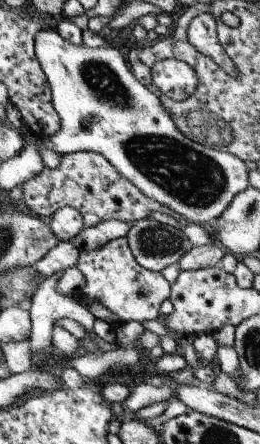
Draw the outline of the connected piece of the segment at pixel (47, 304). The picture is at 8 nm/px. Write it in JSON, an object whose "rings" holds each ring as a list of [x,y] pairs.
{"rings":[[[63,270],[56,271],[45,278],[43,281],[38,283],[34,294],[31,295],[30,303],[27,305],[28,312],[30,313],[30,334],[29,334],[29,345],[30,352],[32,353],[32,361],[37,364],[43,354],[51,348],[51,329],[58,319],[71,318],[74,319],[79,325],[85,328],[85,331],[91,336],[95,336],[92,331],[92,323],[94,320],[93,315],[87,311],[87,308],[81,304],[78,299],[62,296],[57,293],[55,289]]]}

